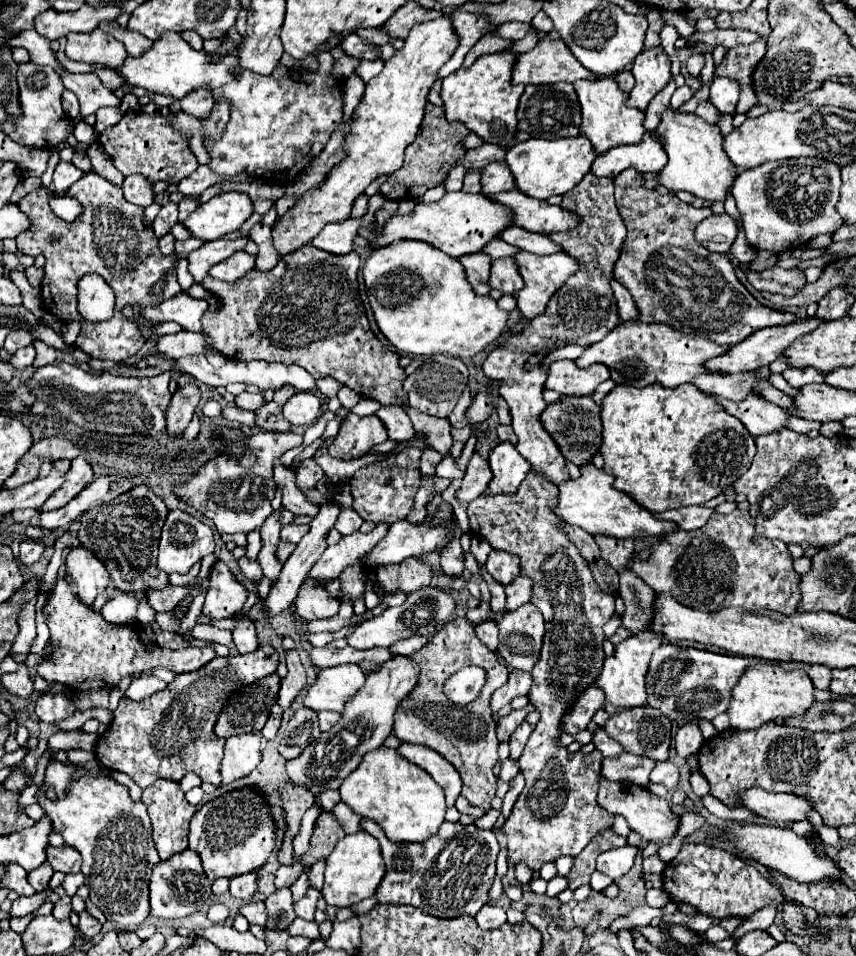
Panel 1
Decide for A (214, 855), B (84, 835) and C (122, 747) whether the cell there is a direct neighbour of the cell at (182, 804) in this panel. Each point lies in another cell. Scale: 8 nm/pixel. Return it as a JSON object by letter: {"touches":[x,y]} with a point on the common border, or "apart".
{"A":{"touches":[188,828]},"B":{"touches":[151,830]},"C":{"touches":[158,779]}}

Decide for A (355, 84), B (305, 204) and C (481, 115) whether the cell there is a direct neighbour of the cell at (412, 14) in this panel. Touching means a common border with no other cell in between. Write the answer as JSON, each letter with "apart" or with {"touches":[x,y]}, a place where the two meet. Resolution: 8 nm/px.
{"A":"apart","B":{"touches":[421,22]},"C":"apart"}

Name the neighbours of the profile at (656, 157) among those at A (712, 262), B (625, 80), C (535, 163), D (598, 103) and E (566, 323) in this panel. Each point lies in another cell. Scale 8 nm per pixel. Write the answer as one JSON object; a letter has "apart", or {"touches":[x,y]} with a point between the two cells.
{"A":{"touches":[629,168]},"B":"apart","C":{"touches":[592,162]},"D":{"touches":[624,144]},"E":{"touches":[600,176]}}

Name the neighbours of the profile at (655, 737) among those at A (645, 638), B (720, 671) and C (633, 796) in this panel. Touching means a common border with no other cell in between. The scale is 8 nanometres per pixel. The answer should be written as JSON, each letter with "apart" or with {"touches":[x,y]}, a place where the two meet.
{"A":{"touches":[627,707]},"B":{"touches":[659,711]},"C":"apart"}

